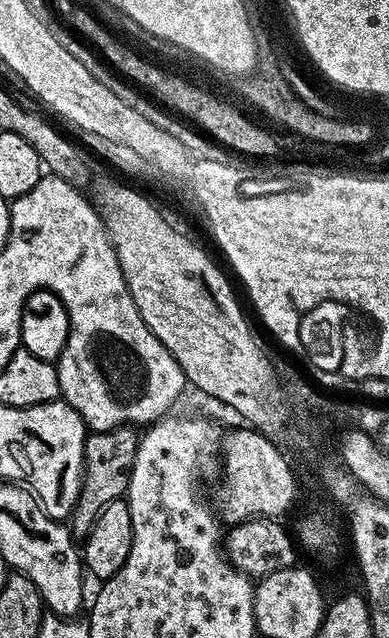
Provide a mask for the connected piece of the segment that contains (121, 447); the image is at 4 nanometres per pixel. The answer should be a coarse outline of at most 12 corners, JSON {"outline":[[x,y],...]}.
{"outline":[[131,425],[92,431],[70,516],[87,535],[127,492],[140,435]]}

